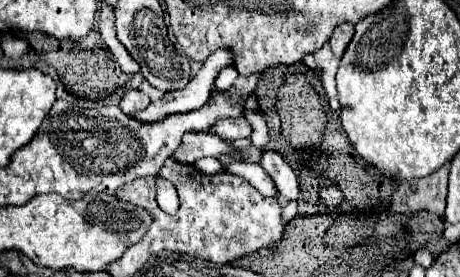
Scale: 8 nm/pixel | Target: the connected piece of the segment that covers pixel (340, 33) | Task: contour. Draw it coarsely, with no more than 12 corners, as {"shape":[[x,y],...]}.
{"shape":[[352,24],[332,32],[330,48],[340,58],[354,36]]}

